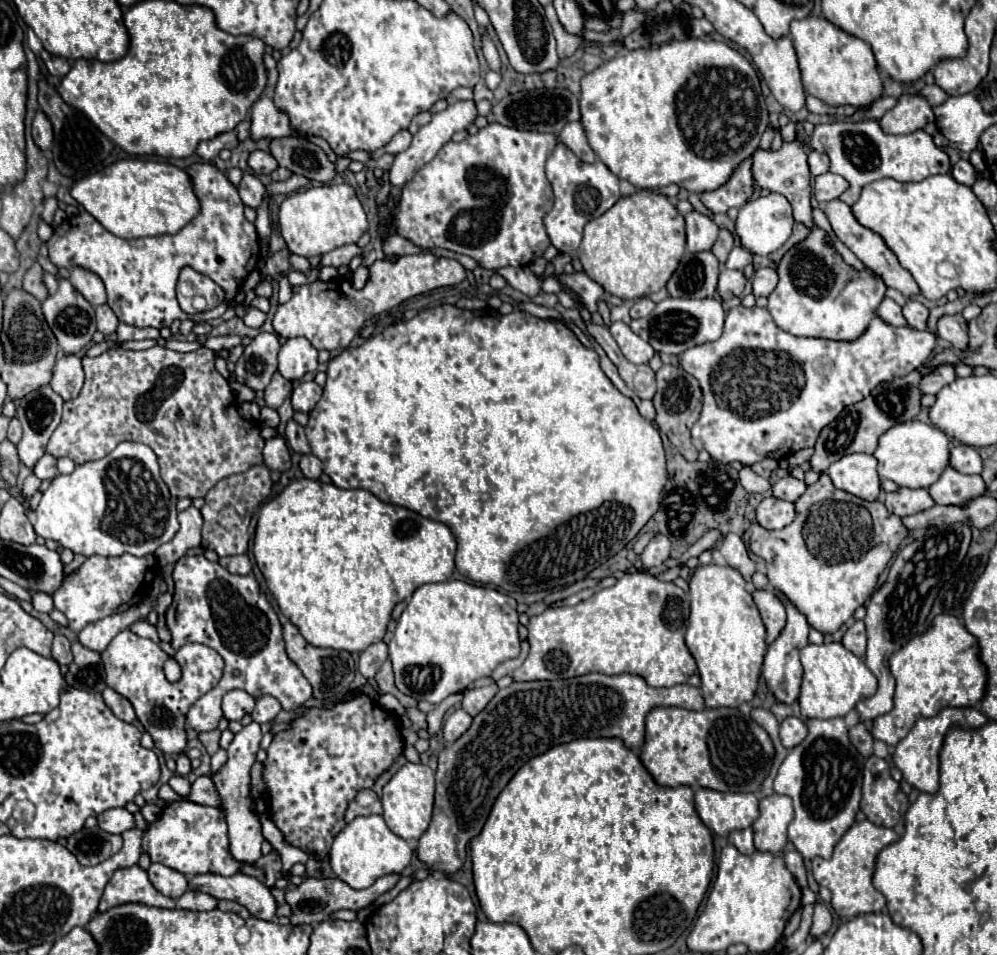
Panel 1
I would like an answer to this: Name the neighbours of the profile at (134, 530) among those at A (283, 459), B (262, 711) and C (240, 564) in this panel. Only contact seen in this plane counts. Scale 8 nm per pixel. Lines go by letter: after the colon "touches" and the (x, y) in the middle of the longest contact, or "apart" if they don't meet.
A: apart
B: apart
C: apart

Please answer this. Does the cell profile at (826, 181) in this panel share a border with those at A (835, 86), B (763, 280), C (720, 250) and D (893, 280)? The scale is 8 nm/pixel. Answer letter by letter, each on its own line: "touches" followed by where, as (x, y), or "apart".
A: apart
B: apart
C: apart
D: touches (830, 200)

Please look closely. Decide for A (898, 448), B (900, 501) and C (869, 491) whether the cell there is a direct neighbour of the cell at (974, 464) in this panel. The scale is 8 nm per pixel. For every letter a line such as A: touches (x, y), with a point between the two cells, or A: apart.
A: touches (949, 453)
B: apart
C: apart

